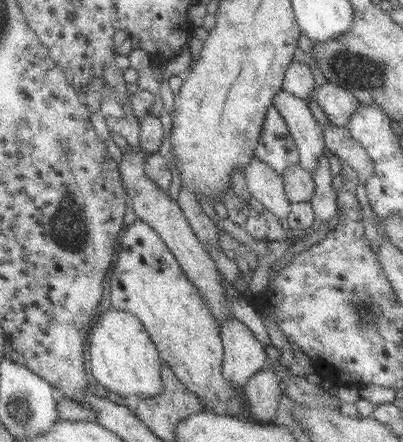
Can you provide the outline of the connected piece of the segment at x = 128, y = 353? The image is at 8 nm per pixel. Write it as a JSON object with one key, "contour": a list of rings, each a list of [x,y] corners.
{"contour":[[[110,307],[101,310],[95,320],[88,336],[90,338],[90,371],[92,371],[92,375],[99,385],[102,385],[108,391],[110,390],[112,396],[116,399],[126,398],[132,394],[151,396],[158,393],[163,388],[161,367],[164,361],[159,356],[155,343],[151,340],[149,333],[142,326],[138,317],[135,317],[132,313]]]}

